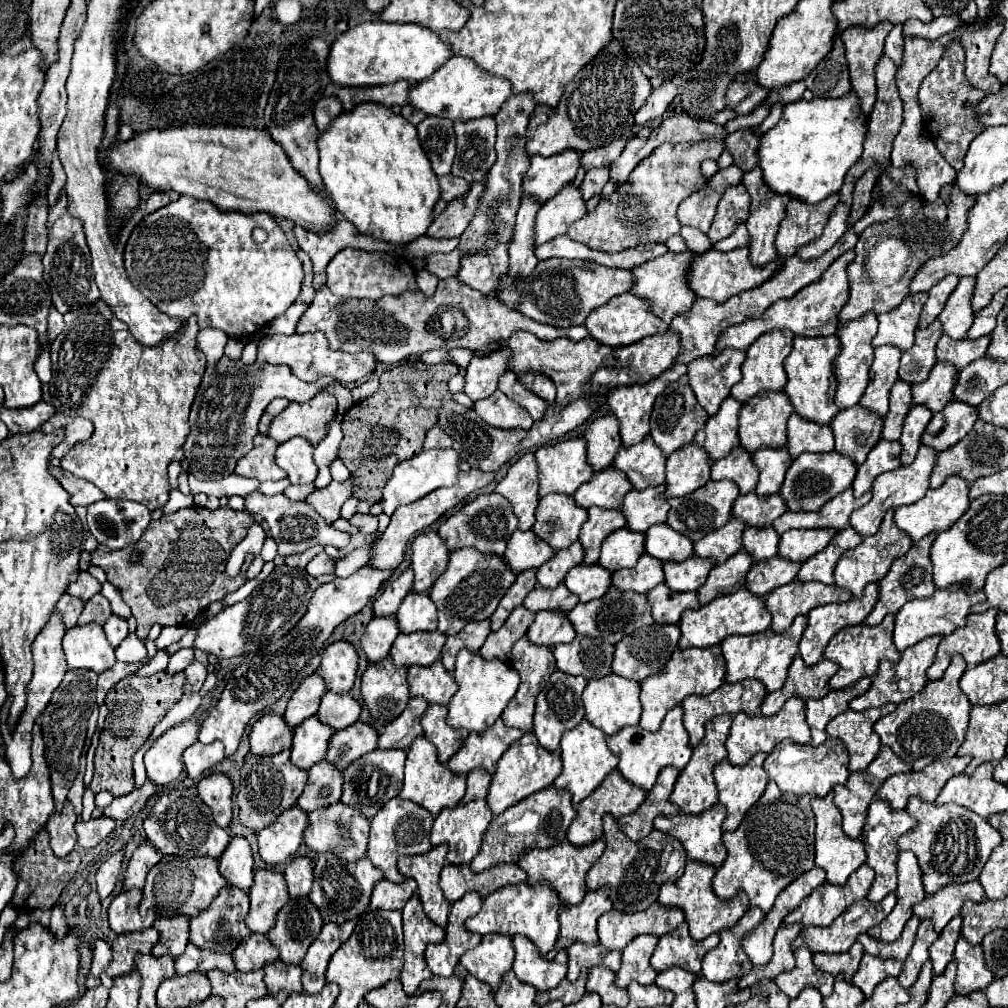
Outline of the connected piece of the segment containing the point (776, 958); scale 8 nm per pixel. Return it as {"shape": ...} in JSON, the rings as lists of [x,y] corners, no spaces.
{"shape":[[[791,925],[791,927],[781,927],[775,935],[773,941],[773,957],[767,965],[759,965],[753,967],[749,975],[745,975],[743,979],[739,979],[739,987],[747,989],[763,979],[775,979],[779,973],[783,971],[791,971],[795,967],[795,957],[791,951],[791,943],[795,941],[795,937],[799,935],[799,925]]]}

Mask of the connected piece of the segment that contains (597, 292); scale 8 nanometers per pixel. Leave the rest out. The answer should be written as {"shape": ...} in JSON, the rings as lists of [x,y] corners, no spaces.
{"shape":[[[545,259],[539,261],[537,269],[531,273],[519,291],[523,293],[523,305],[519,311],[539,323],[547,323],[553,327],[573,327],[583,325],[587,315],[613,299],[615,295],[627,293],[631,289],[633,275],[629,269],[603,267],[591,261],[571,261],[571,259]]]}

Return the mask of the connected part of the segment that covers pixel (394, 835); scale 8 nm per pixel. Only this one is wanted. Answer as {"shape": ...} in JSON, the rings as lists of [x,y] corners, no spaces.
{"shape":[[[393,797],[385,807],[377,811],[377,815],[371,819],[371,835],[369,835],[369,845],[367,845],[367,857],[369,861],[379,867],[385,873],[385,879],[391,883],[401,883],[403,875],[397,871],[397,857],[399,855],[419,855],[427,853],[431,849],[429,843],[429,833],[431,833],[433,817],[423,811],[423,807]]]}

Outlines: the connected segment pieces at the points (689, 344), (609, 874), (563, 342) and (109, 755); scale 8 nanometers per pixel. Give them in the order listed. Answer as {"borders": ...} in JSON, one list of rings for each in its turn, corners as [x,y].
{"borders":[[[[849,227],[847,233],[829,249],[825,251],[823,255],[819,255],[817,259],[809,259],[809,261],[803,261],[801,257],[791,257],[787,261],[783,261],[783,265],[775,271],[775,275],[771,275],[763,285],[755,287],[755,289],[749,289],[749,291],[743,291],[735,297],[731,297],[727,303],[715,303],[715,301],[707,301],[707,299],[695,299],[695,303],[691,305],[691,311],[685,311],[683,315],[677,315],[671,323],[671,331],[679,333],[681,337],[681,355],[677,357],[679,363],[689,363],[697,357],[703,357],[703,355],[709,355],[713,353],[713,345],[715,345],[715,337],[719,335],[719,331],[723,331],[725,327],[729,325],[739,325],[743,323],[745,319],[749,317],[759,317],[763,315],[763,311],[775,303],[777,299],[787,299],[787,297],[793,297],[799,289],[803,289],[805,285],[817,281],[823,271],[839,257],[843,255],[845,251],[853,249],[857,243],[857,235],[855,231]]],[[[611,815],[603,817],[603,835],[605,835],[605,851],[599,857],[599,861],[589,869],[587,881],[597,881],[597,887],[607,887],[613,909],[617,911],[635,913],[651,907],[657,901],[659,887],[667,881],[677,881],[683,875],[687,855],[683,845],[671,835],[653,829],[647,835],[647,839],[635,843],[619,831]]],[[[519,331],[515,335],[511,335],[511,339],[503,341],[503,343],[493,343],[487,345],[487,349],[495,349],[499,345],[509,345],[513,349],[513,361],[511,361],[511,371],[515,373],[523,373],[523,371],[541,371],[547,377],[553,379],[553,383],[557,385],[557,399],[555,403],[559,407],[569,405],[571,401],[579,399],[579,395],[583,395],[583,391],[591,391],[591,377],[595,375],[595,371],[599,367],[611,367],[615,363],[615,349],[607,347],[607,345],[599,345],[595,343],[595,339],[585,337],[581,341],[571,341],[571,339],[555,339],[555,341],[541,341],[531,333]]],[[[159,671],[151,677],[127,675],[125,679],[121,679],[111,687],[105,699],[109,713],[105,717],[105,725],[99,735],[99,747],[95,753],[95,775],[89,785],[91,791],[95,793],[109,791],[111,795],[121,797],[135,789],[133,755],[147,741],[153,727],[165,717],[171,705],[181,699],[185,683],[187,677],[183,671],[175,675],[169,675],[167,671]]]]}

